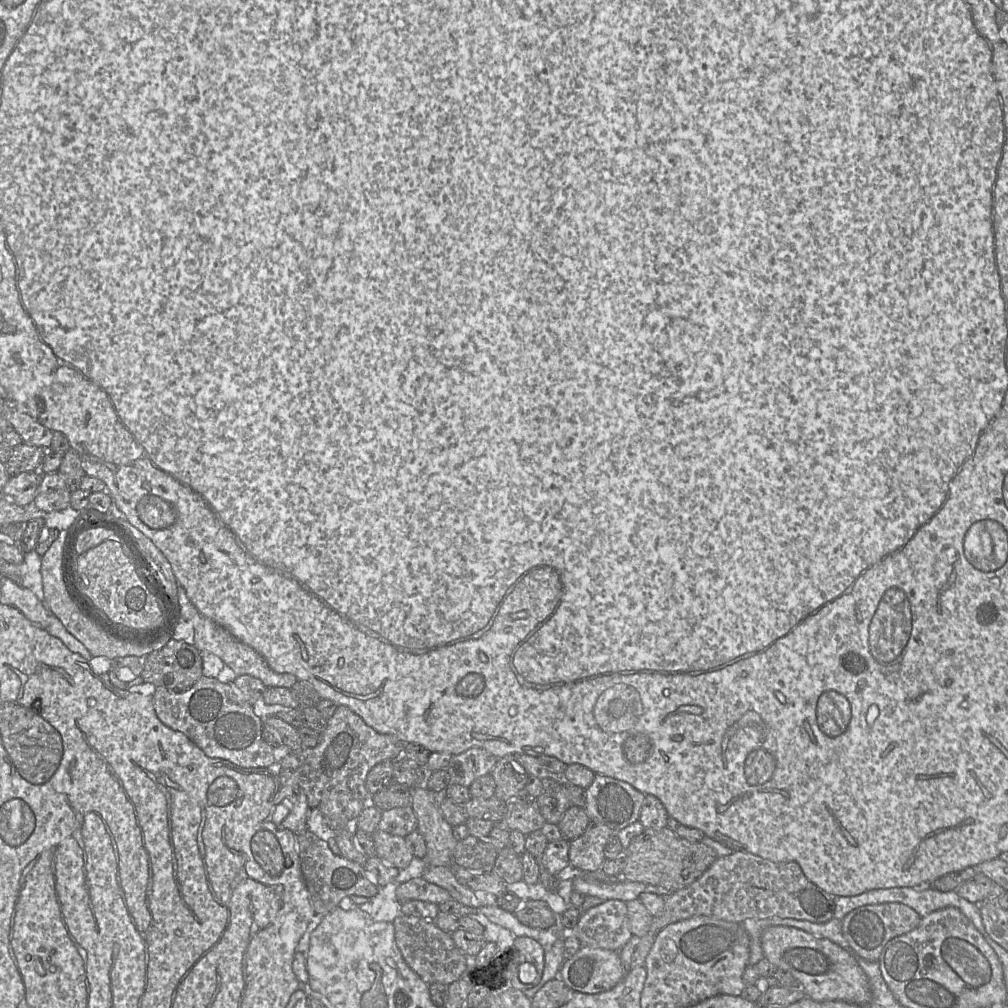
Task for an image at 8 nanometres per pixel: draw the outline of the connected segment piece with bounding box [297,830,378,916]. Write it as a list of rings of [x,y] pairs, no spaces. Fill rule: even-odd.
[[[310,831],[297,835],[297,847],[303,877],[309,891],[310,901],[316,915],[326,915],[339,906],[345,897],[362,896],[373,898],[378,892],[376,877],[363,866],[336,856],[326,841]]]

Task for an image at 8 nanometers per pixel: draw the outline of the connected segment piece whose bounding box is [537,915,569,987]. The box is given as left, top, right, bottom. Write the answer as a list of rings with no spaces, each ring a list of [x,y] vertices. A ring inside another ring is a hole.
[[[556,915],[556,923],[553,926],[540,932],[537,942],[545,954],[544,970],[538,983],[541,987],[552,979],[560,978],[559,970],[564,962],[564,940],[568,933],[561,924],[561,915]]]

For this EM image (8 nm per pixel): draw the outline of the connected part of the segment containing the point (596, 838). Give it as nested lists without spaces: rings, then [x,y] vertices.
[[[590,821],[586,831],[569,842],[570,870],[601,872],[605,861],[604,849],[613,834],[608,827]]]

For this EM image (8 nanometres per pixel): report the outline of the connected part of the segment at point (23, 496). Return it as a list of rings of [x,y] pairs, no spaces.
[[[38,471],[23,472],[9,478],[1,492],[15,504],[32,508],[33,501],[42,480],[42,473]]]

